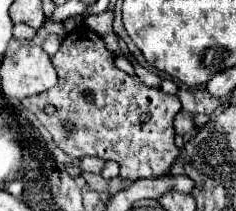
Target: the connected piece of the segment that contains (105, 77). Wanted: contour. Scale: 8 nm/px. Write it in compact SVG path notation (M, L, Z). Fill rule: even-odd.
M81 25L67 33L59 51L51 57L59 81L43 95L33 95L21 103L37 115L37 119L53 135L59 149L69 157L81 159L85 155L115 161L121 167L121 177L137 181L141 177L163 177L173 161L179 157L179 149L173 143L173 117L179 113L181 103L175 95L161 91L159 87L147 87L139 77L119 71L113 63L113 55L105 49L103 39ZM83 91L93 93L93 101L83 97ZM43 105L53 105L55 115L41 115ZM69 119L75 123L75 133L67 133L61 123Z

